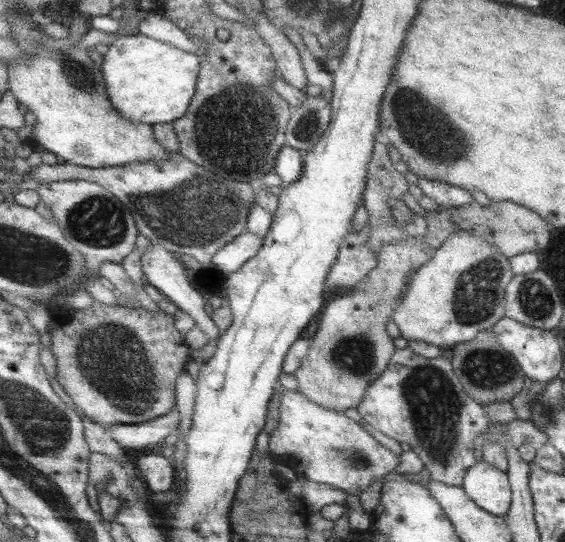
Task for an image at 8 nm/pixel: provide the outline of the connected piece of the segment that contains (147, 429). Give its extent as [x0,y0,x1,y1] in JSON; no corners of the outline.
[109,407,182,452]

